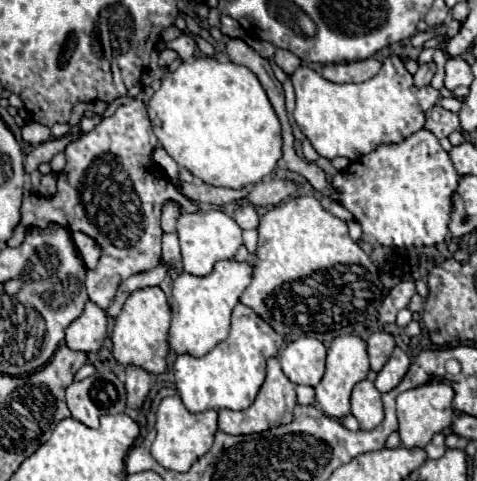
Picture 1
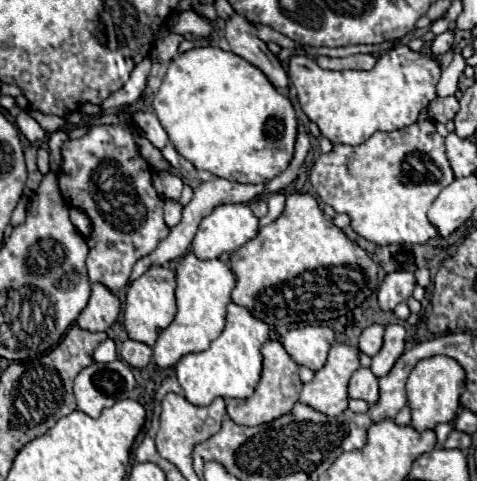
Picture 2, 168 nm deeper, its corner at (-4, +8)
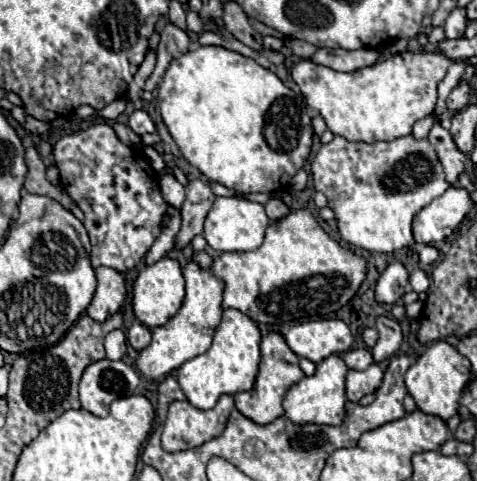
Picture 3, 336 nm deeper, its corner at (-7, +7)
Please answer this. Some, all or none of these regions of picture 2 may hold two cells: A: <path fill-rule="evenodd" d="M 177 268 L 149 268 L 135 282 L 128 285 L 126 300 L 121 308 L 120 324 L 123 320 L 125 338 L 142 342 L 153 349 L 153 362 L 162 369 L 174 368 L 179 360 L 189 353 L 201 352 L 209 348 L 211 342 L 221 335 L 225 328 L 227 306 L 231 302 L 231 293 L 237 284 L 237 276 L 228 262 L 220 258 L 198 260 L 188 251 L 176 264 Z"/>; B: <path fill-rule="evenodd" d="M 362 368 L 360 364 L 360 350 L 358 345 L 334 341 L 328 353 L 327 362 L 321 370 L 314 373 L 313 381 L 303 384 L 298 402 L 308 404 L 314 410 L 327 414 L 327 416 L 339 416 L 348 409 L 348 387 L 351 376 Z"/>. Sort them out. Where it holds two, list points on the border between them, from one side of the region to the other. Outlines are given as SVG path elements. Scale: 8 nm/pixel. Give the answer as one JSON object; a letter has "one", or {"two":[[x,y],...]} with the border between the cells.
{"A":{"two":[[173,269],[175,274],[175,314],[173,319],[158,334],[154,344],[151,346]]},"B":"one"}

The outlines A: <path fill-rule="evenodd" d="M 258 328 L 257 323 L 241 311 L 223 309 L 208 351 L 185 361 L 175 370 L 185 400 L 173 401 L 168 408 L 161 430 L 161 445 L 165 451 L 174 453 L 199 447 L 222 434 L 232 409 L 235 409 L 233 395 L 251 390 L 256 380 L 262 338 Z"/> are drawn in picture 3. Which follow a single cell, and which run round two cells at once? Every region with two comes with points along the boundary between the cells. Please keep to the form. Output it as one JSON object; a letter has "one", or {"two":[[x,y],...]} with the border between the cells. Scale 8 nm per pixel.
{"A":{"two":[[232,395],[224,393],[213,406],[206,409],[198,408],[187,399],[185,400]]}}

